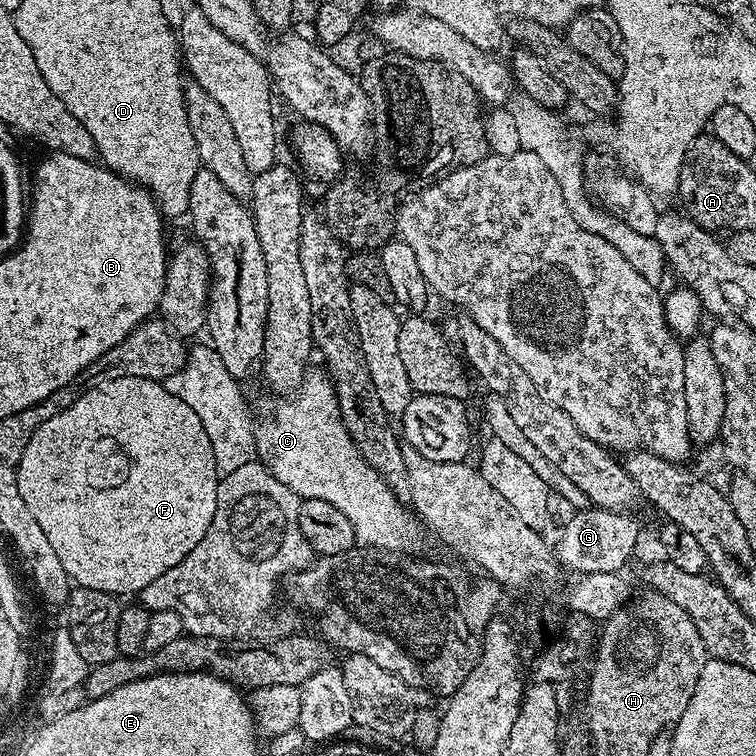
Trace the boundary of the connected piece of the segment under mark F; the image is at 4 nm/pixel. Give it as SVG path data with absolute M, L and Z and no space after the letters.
M111 378L101 379L93 383L92 388L85 387L78 399L69 408L54 414L30 438L26 450L22 454L19 464L15 465L16 481L18 482L18 494L22 494L22 502L26 502L30 514L34 514L38 526L42 526L42 534L46 534L50 546L54 546L54 554L62 561L69 581L73 585L88 587L90 590L108 592L117 598L128 598L131 594L139 594L154 578L166 574L170 566L178 566L198 542L210 530L210 522L214 518L214 510L218 506L218 486L221 477L216 471L214 462L214 450L210 446L210 438L206 438L206 430L202 430L202 422L182 398L174 398L170 390L164 388L163 383L158 380L147 380L146 378Z

